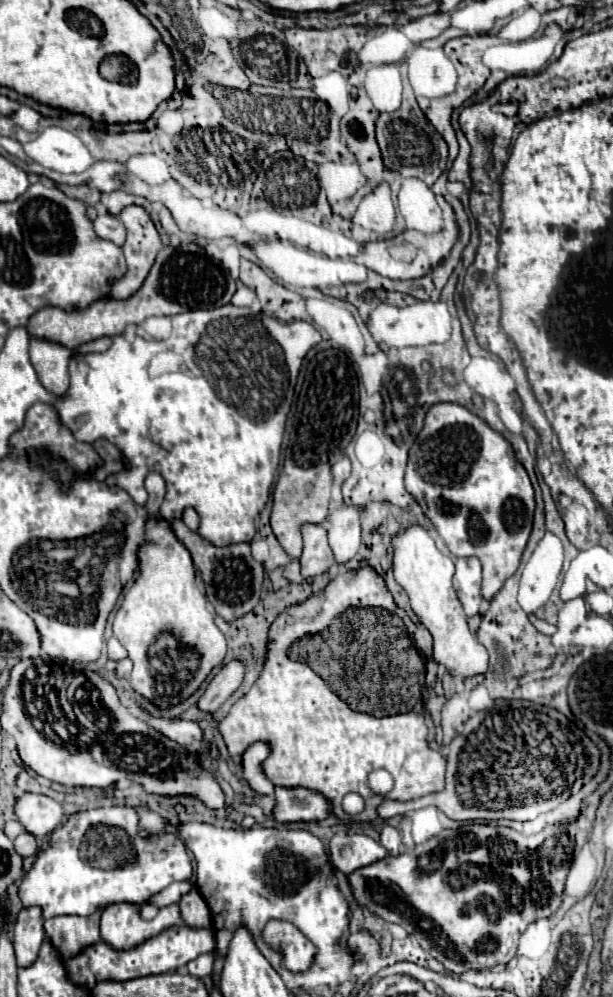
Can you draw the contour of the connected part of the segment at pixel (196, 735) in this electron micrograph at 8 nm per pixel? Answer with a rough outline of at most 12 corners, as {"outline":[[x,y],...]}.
{"outline":[[148,716],[148,724],[184,748],[204,738],[196,722]]}

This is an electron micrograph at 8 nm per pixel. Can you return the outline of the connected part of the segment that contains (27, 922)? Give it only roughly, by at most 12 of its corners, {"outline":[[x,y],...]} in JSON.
{"outline":[[22,908],[14,924],[18,966],[30,966],[44,940],[40,908]]}

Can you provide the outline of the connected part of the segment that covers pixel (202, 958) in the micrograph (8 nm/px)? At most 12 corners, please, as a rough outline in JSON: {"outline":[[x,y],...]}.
{"outline":[[200,954],[186,964],[190,976],[210,976],[214,968],[212,954]]}

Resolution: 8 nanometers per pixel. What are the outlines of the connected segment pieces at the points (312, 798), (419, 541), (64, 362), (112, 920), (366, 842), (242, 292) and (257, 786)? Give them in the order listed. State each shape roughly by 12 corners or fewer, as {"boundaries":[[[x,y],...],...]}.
{"boundaries":[[[276,786],[276,822],[320,822],[330,802],[308,788]],[[420,524],[392,536],[394,580],[454,676],[488,670],[452,586]],[[30,338],[40,384],[56,396],[68,390],[70,348]],[[112,904],[102,914],[100,938],[130,950],[174,924],[178,904],[152,920],[140,904]],[[334,834],[330,860],[344,874],[382,860],[364,834]],[[240,286],[232,296],[236,306],[252,306],[256,294],[248,286]],[[264,742],[252,744],[242,758],[248,786],[258,794],[274,794],[262,772],[270,754]]]}

